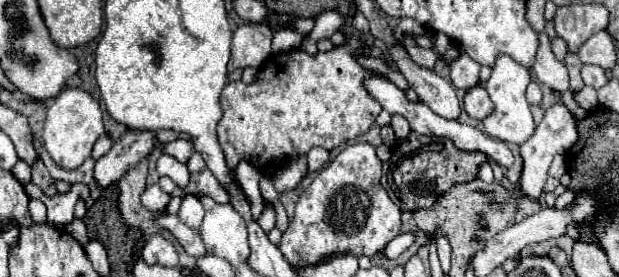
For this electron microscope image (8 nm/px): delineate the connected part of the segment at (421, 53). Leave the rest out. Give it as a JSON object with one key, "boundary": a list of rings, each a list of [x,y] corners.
{"boundary":[[[404,35],[404,45],[406,45],[406,51],[410,53],[414,63],[418,63],[420,67],[434,69],[436,61],[438,61],[438,55],[434,53],[434,49],[420,49],[420,47],[416,47],[414,41],[408,35]]]}

